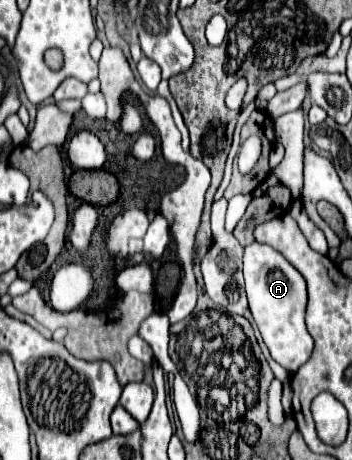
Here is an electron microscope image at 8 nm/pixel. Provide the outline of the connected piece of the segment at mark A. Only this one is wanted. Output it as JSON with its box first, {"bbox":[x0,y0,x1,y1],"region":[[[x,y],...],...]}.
{"bbox":[243,243,313,413],"region":[[[251,243],[245,247],[243,255],[243,275],[245,291],[249,297],[249,309],[261,331],[265,345],[271,351],[271,357],[287,369],[287,379],[283,383],[283,409],[291,413],[291,377],[301,365],[311,357],[313,339],[305,325],[307,311],[307,283],[303,275],[273,247],[265,243]]]}

